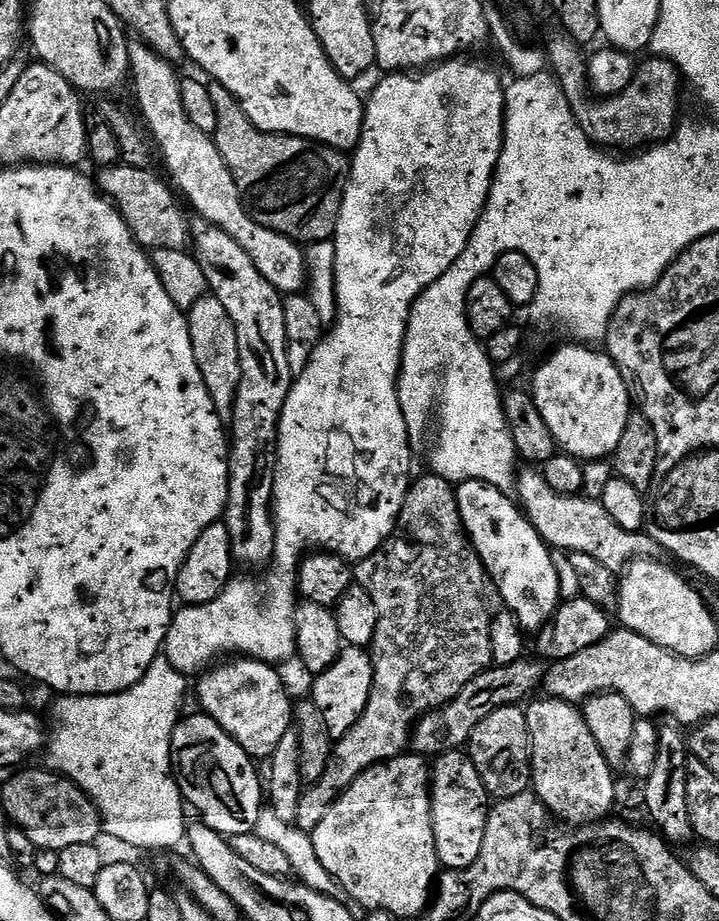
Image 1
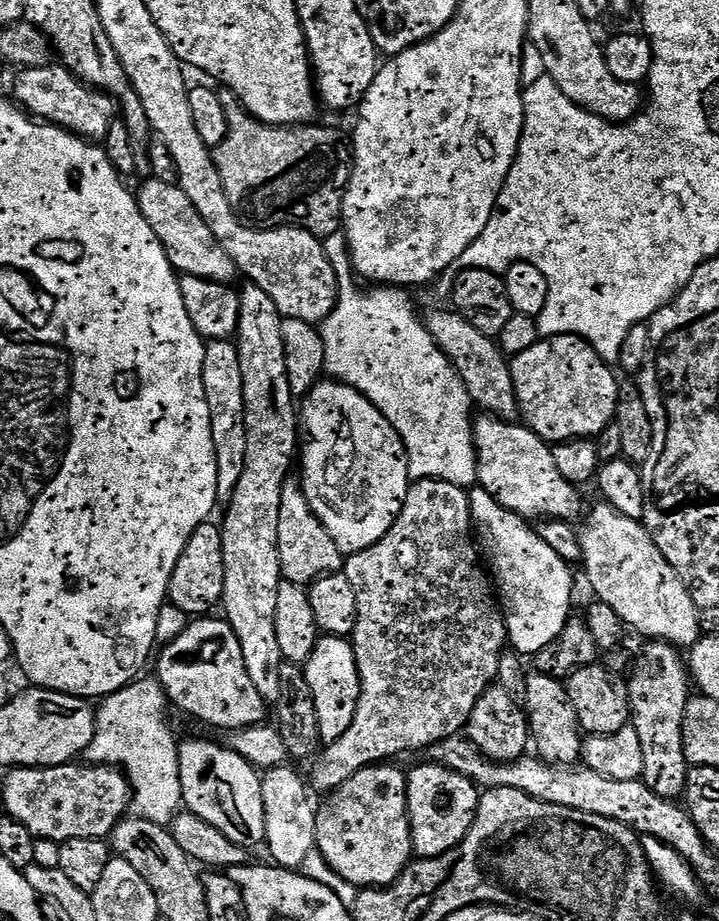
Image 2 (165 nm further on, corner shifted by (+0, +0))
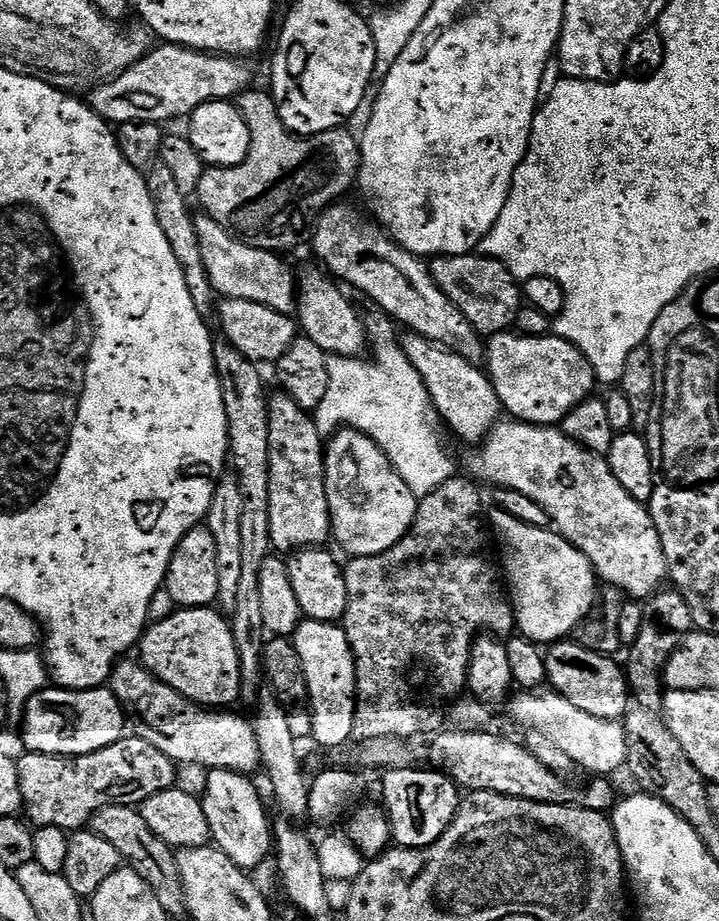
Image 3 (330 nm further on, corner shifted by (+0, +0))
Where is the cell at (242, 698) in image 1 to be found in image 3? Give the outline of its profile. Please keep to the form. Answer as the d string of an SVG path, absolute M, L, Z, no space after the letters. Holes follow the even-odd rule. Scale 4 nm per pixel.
M215 607L180 608L170 618L157 620L140 637L138 645L139 659L148 671L153 672L159 680L166 682L178 694L196 704L205 705L213 710L224 710L240 700L240 655L232 625L227 619L219 616Z

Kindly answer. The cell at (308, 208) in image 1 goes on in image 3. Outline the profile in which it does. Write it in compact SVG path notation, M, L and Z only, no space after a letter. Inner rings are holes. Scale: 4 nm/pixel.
M256 91L242 92L234 100L246 118L246 126L250 126L250 154L246 154L246 162L233 168L205 167L194 196L204 207L201 208L203 215L218 222L218 226L225 228L231 236L255 248L285 254L303 240L305 243L320 213L343 201L351 188L353 191L360 175L360 141L350 136L347 127L335 128L317 136L296 136L282 122L271 91Z

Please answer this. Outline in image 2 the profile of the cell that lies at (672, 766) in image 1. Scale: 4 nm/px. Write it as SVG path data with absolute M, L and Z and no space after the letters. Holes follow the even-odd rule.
M653 640L645 643L640 657L636 660L636 669L628 680L632 719L630 727L638 730L642 741L642 754L646 758L644 784L662 798L676 802L684 795L688 784L689 763L684 749L684 719L686 706L690 699L690 668L682 657L681 649L665 640Z

